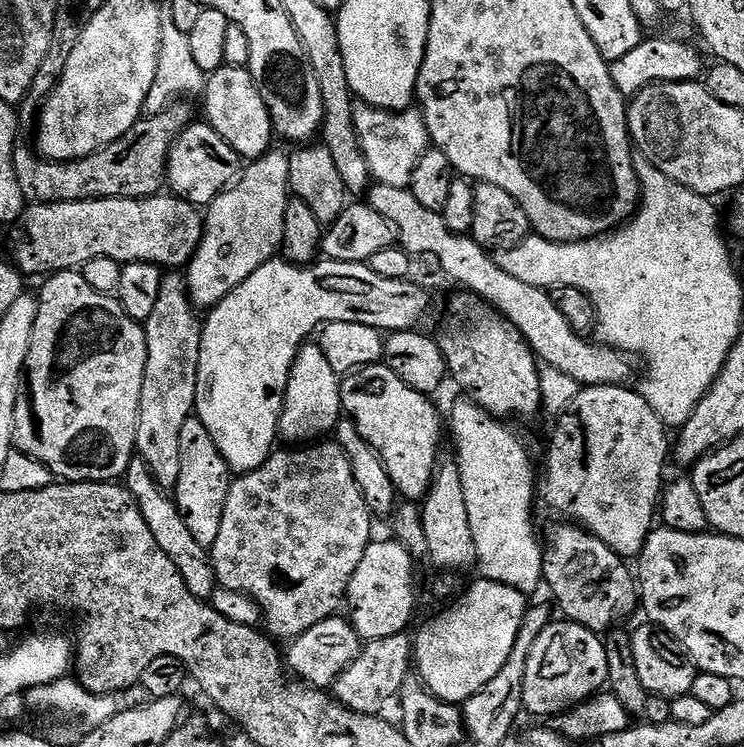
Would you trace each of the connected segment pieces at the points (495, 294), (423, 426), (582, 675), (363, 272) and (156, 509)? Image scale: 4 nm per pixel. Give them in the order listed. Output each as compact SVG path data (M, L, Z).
M376 184L367 193L366 200L374 210L378 210L378 214L382 214L382 218L386 218L386 222L392 224L399 247L416 258L432 255L440 263L441 270L464 287L461 289L467 290L473 296L479 296L485 304L495 308L522 333L537 361L556 367L563 374L576 379L581 386L623 385L631 378L632 368L628 365L629 357L625 353L574 334L574 330L570 330L570 322L558 310L549 289L529 286L519 278L506 274L493 253L478 246L478 242L471 235L450 231L443 215L434 210L426 210L426 206L422 206L422 202L414 198L411 190Z
M382 362L347 373L340 382L340 397L347 419L354 421L358 434L382 458L382 466L386 466L386 474L390 474L397 493L408 502L423 501L441 459L440 443L444 436L446 440L446 424L440 421L440 412L432 405L433 401L418 390L410 390Z
M550 622L546 630L534 642L530 650L530 662L526 662L526 682L524 683L524 707L536 716L555 718L562 712L597 695L608 683L607 650L605 641L597 633L586 630L571 622Z
M273 258L258 266L258 270L254 270L254 274L242 282L242 286L234 289L221 304L207 313L208 320L206 316L202 324L194 416L202 422L202 426L206 426L206 430L210 430L214 446L218 446L218 451L222 453L222 458L226 458L233 473L258 470L258 466L262 466L262 462L272 455L272 443L278 440L278 422L290 370L294 366L294 358L311 337L308 335L334 322L362 322L362 326L374 326L385 334L415 329L419 325L416 323L428 312L428 296L412 283L411 279L382 278L374 274L367 263L355 264L324 258L303 265Z
M132 459L128 469L124 471L122 480L130 490L138 510L142 510L142 518L146 518L146 526L150 526L150 534L154 534L154 542L158 542L166 558L170 558L170 562L174 562L175 568L178 569L178 574L182 574L182 582L186 582L186 590L190 590L194 598L205 602L211 601L218 587L212 557L209 549L203 548L194 538L194 534L190 534L175 499L165 489L160 488L158 482L154 482L154 474L150 474L150 468L142 459Z

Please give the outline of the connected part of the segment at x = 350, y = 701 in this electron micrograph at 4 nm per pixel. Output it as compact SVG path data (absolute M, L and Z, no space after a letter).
M399 632L394 638L369 640L361 647L358 658L336 679L334 695L342 706L358 714L381 715L388 703L395 701L401 686L408 681L414 668L414 640L411 635Z

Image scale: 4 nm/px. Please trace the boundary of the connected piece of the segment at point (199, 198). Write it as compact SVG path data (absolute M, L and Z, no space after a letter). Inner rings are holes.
M197 121L184 129L168 155L168 184L171 191L182 200L204 208L217 199L222 191L230 188L242 172L242 161L237 152L217 131L205 121Z

